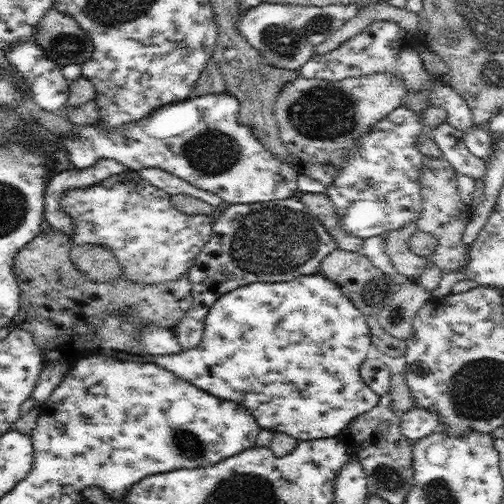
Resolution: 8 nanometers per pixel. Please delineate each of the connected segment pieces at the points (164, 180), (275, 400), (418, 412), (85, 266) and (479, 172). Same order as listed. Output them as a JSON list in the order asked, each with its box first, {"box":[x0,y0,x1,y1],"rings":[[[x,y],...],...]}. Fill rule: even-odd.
[{"box":[136,168,223,209],"rings":[[[141,168],[136,172],[144,181],[148,182],[152,187],[156,187],[162,191],[166,191],[169,195],[189,194],[194,198],[199,198],[210,204],[215,209],[223,200],[216,194],[198,188],[193,184],[187,183],[179,176],[166,172],[161,168]]]},{"box":[154,272,379,440],"rings":[[[319,272],[312,275],[303,275],[295,280],[280,283],[251,283],[237,287],[235,290],[226,292],[220,296],[219,300],[207,311],[205,315],[205,330],[200,344],[190,350],[178,351],[176,354],[163,354],[154,357],[154,363],[167,368],[182,380],[187,380],[190,384],[196,385],[200,390],[212,393],[221,400],[230,400],[237,404],[242,404],[256,419],[256,424],[261,429],[273,432],[283,432],[292,438],[302,440],[316,440],[318,438],[336,437],[340,431],[358,418],[360,414],[365,414],[378,405],[379,396],[363,381],[361,377],[361,366],[366,361],[366,353],[372,345],[372,336],[367,318],[360,312],[352,302],[341,292],[340,286]]]},{"box":[399,407,442,446],"rings":[[[415,407],[399,417],[402,434],[413,446],[416,441],[431,435],[442,426],[440,416],[436,416],[436,412],[428,412],[426,408]]]},{"box":[70,243,121,282],"rings":[[[96,243],[72,245],[70,258],[88,280],[110,282],[121,277],[120,263],[108,248]]]},{"box":[430,118,486,180],"rings":[[[448,118],[430,131],[436,146],[442,151],[442,158],[446,159],[460,174],[472,176],[474,180],[483,179],[486,172],[486,162],[475,157],[465,145],[464,130],[458,130],[451,125]]]}]

